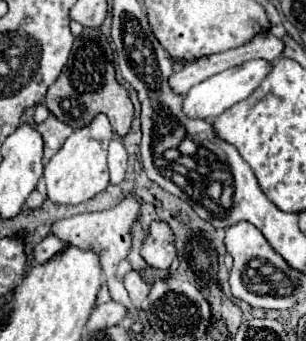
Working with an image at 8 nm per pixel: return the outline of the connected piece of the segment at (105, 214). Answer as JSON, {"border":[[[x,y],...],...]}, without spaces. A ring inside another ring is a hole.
{"border":[[[126,195],[112,209],[96,211],[96,213],[82,213],[82,215],[74,215],[74,217],[68,217],[68,219],[60,219],[52,225],[50,233],[56,235],[58,239],[62,239],[64,243],[70,243],[70,245],[76,245],[76,247],[82,247],[82,249],[88,249],[88,247],[94,249],[100,255],[104,275],[108,271],[114,271],[112,275],[116,275],[118,263],[122,259],[126,259],[130,249],[132,249],[132,227],[140,219],[140,209],[142,209],[142,201],[134,195]],[[82,235],[86,235],[86,239]]]}

